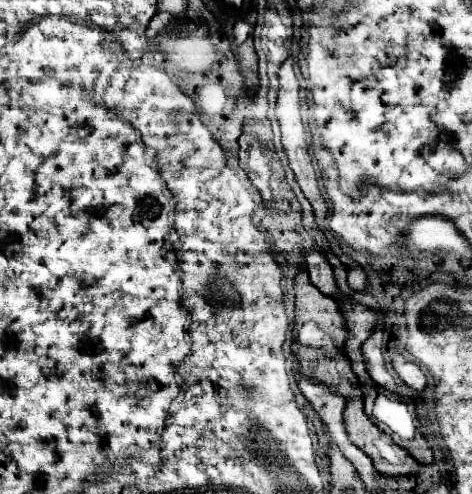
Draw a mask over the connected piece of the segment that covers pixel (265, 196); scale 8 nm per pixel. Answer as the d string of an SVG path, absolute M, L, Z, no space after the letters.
M246 133L240 135L238 143L240 143L240 167L246 171L252 185L260 191L262 201L266 205L274 203L274 191L270 187L272 169L270 169L270 159L264 155L262 143Z

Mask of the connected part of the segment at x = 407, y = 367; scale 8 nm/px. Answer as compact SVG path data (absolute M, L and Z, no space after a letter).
M394 355L394 357L392 357L392 365L394 365L398 377L400 377L408 387L412 387L414 391L424 391L424 389L426 389L426 385L428 385L426 375L422 373L422 369L420 369L416 363L406 361L406 357L402 357L402 355Z

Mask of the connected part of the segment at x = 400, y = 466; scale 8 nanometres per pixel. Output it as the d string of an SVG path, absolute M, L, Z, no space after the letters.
M352 395L346 399L346 411L344 411L344 421L346 421L346 431L350 435L350 441L360 447L372 461L374 467L380 475L384 477L400 477L400 475L416 475L420 469L420 463L408 455L406 449L402 449L400 445L396 445L392 441L390 435L386 435L384 431L380 431L364 413L364 403L362 403L362 395Z

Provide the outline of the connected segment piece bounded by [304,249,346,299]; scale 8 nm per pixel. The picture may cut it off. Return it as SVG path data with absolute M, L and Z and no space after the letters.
M306 251L304 255L304 263L306 263L306 271L310 275L310 281L312 285L318 287L320 293L328 295L328 297L334 297L334 299L346 299L340 291L338 291L338 285L336 285L336 279L334 279L334 273L332 273L332 267L330 263L326 261L326 257L318 251Z

